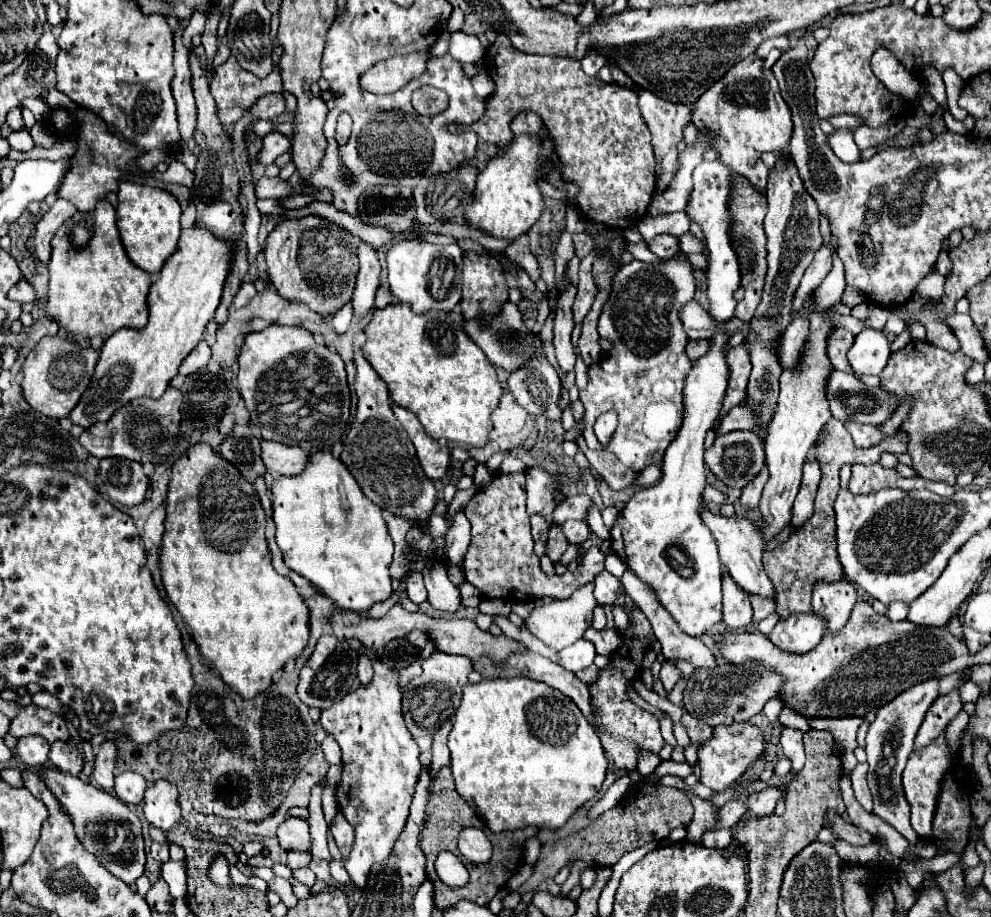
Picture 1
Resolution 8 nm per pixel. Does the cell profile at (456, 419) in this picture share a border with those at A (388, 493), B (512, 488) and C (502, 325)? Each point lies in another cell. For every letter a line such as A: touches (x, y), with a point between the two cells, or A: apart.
A: touches (377, 373)
B: apart
C: touches (476, 344)

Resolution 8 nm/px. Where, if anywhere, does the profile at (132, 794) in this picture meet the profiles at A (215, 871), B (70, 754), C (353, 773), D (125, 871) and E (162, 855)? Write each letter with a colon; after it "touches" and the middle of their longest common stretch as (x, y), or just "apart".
A: apart
B: apart
C: apart
D: touches (121, 799)
E: apart

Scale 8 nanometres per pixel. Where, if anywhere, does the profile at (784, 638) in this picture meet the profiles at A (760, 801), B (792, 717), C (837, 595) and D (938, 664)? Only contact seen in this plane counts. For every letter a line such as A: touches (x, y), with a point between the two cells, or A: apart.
A: apart
B: apart
C: touches (823, 616)
D: touches (791, 651)

